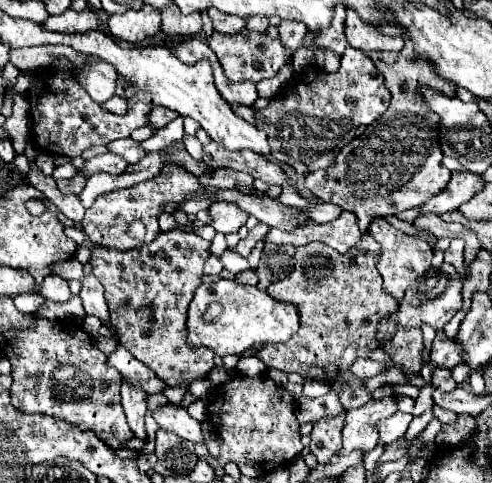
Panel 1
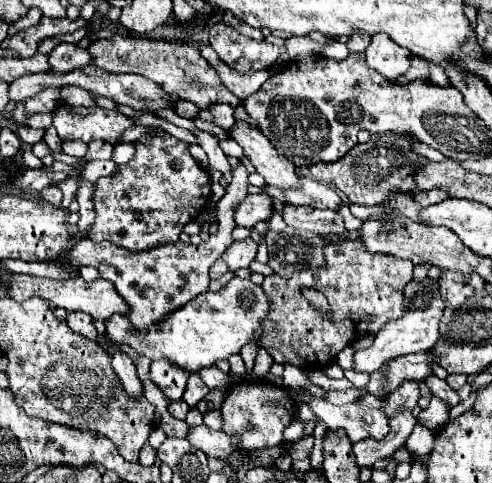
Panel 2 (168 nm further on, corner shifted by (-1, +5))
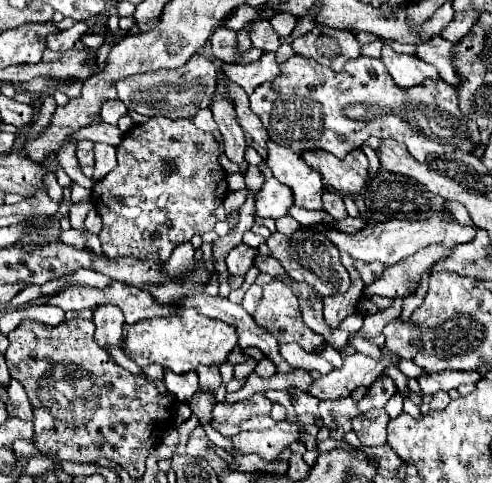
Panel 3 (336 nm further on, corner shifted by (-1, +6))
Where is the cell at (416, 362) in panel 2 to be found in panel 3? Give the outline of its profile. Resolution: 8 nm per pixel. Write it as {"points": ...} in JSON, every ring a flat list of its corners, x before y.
{"points":[[381,375,367,391,367,395,357,403,359,411,369,411,371,407,383,407,397,393,395,381,389,375]]}

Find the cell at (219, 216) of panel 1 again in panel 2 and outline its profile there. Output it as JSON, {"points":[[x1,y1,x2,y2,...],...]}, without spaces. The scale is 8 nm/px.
{"points":[[249,194,235,210,235,222,243,228,253,228,257,222,267,220,273,214,273,198,269,194]]}

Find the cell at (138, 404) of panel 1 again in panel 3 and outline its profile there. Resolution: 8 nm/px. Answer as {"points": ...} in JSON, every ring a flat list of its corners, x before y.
{"points":[[99,305,95,311,95,343,105,351,111,347,123,347,123,313,115,305]]}

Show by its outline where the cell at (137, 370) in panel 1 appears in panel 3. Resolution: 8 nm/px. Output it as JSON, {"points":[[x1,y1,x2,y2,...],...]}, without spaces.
{"points":[[165,369,163,381,165,381,169,393,173,393,179,401,187,401,187,399,191,399,191,397,199,391,199,385,197,385,197,373,195,373,195,371,177,375,177,373]]}

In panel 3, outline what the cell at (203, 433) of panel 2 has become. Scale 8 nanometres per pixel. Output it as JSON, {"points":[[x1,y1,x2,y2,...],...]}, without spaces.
{"points":[[279,421,273,429,267,431,241,431,233,435,233,455,255,453,261,459,273,461,281,449,297,441,297,425,289,421]]}

